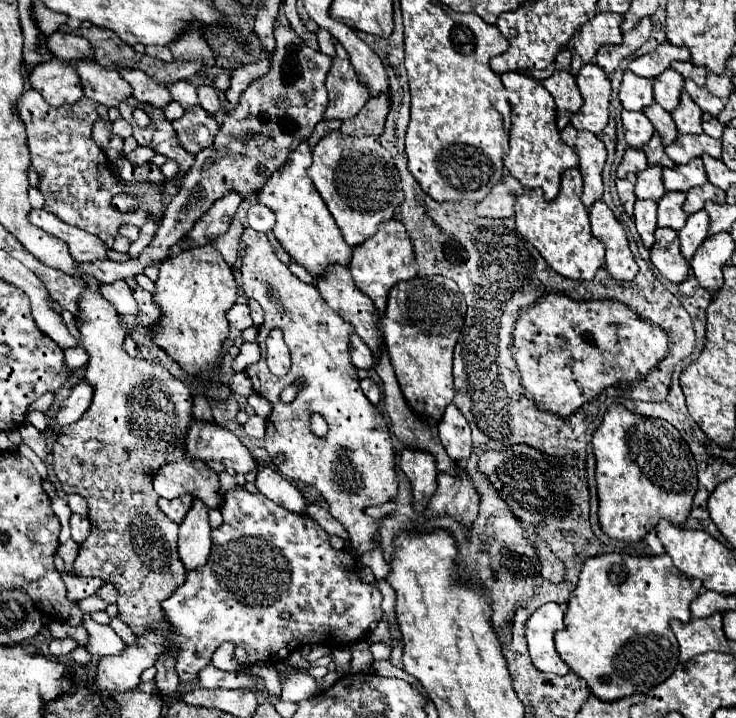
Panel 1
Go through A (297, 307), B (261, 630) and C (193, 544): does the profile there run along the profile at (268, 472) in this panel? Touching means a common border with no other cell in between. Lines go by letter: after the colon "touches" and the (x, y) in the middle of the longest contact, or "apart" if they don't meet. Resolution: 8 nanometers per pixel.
A: touches (286, 477)
B: touches (280, 505)
C: apart

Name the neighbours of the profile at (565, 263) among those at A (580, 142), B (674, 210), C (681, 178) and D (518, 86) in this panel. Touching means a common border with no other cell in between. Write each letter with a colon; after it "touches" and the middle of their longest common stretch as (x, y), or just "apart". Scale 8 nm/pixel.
A: touches (582, 189)
B: apart
C: apart
D: touches (559, 185)

